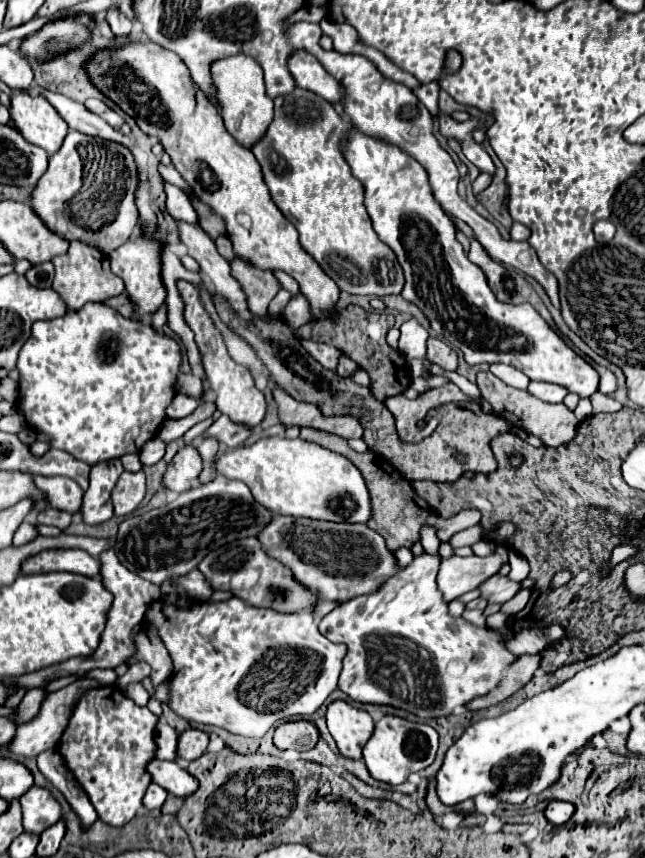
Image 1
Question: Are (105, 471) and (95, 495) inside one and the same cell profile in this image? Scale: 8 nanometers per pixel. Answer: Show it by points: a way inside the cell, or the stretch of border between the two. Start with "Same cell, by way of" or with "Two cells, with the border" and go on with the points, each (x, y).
Same cell, by way of (95, 491)

